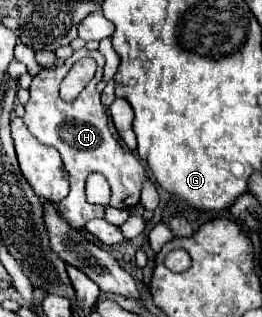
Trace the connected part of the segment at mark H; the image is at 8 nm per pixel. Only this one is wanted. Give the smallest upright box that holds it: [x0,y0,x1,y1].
[25,49,147,229]

